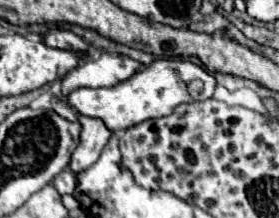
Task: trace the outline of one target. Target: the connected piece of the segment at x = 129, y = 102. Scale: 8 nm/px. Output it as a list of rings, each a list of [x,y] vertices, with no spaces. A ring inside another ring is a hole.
[[[157,60],[149,64],[147,68],[141,68],[135,76],[131,76],[125,82],[119,82],[111,88],[77,88],[67,94],[65,104],[87,118],[99,118],[107,128],[113,132],[123,132],[135,124],[141,124],[149,118],[161,118],[169,116],[175,106],[183,102],[195,102],[195,100],[207,100],[213,96],[215,90],[215,78],[207,74],[201,66],[181,60]],[[201,80],[203,88],[197,96],[191,96],[189,82]]]

